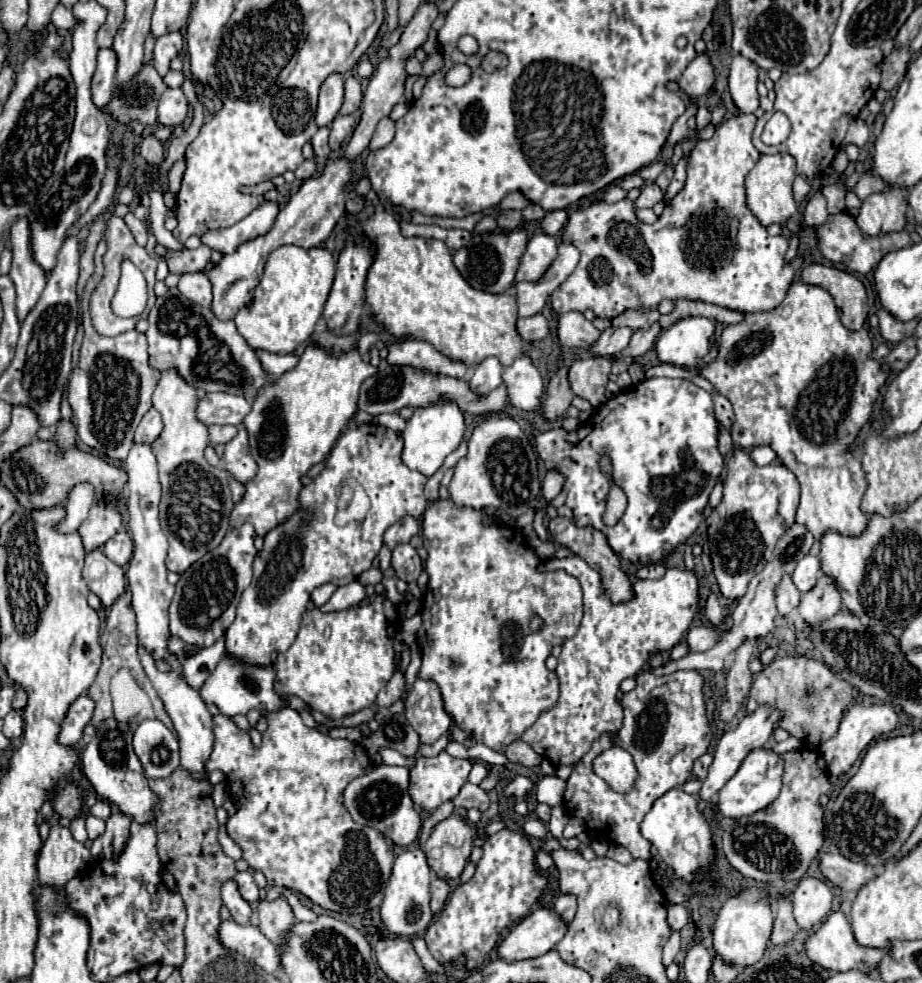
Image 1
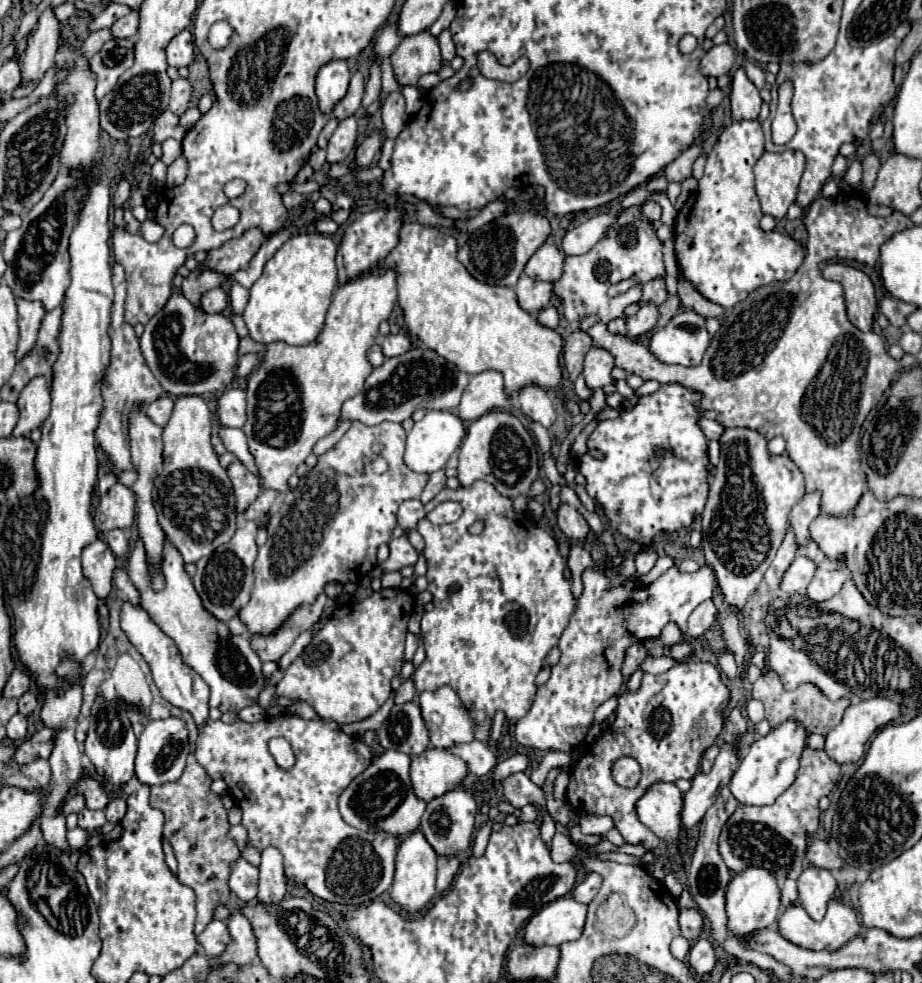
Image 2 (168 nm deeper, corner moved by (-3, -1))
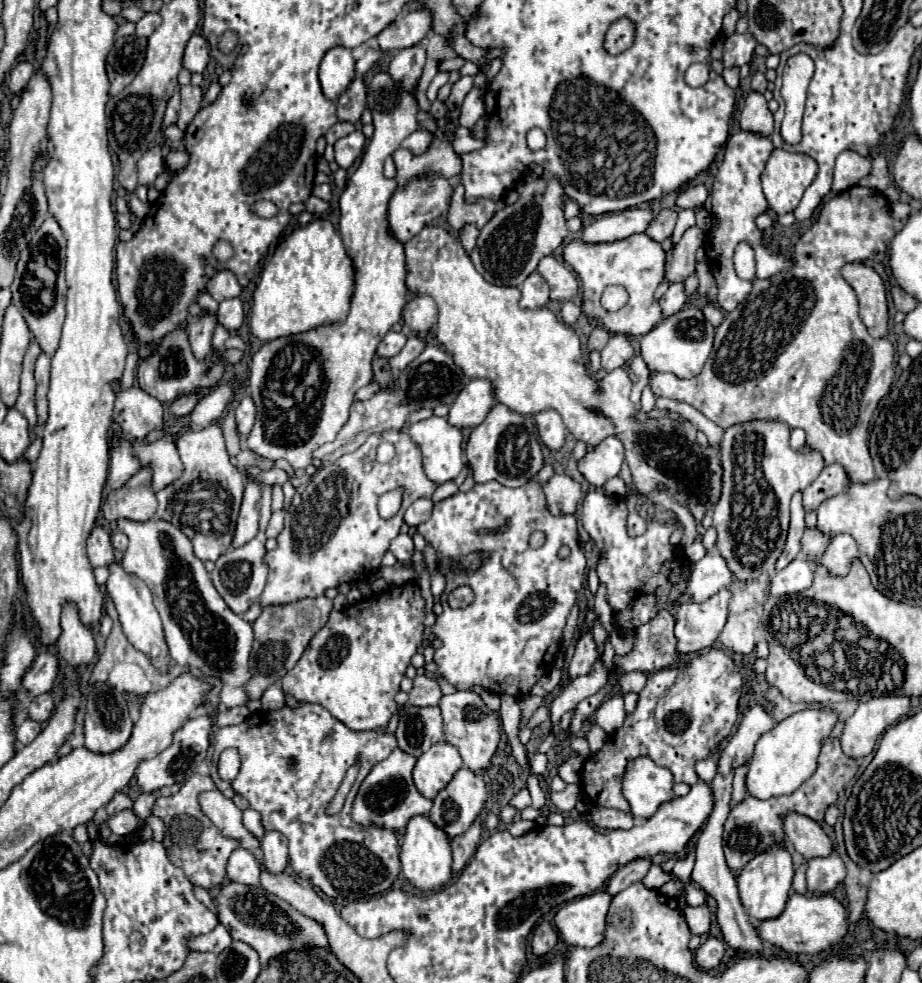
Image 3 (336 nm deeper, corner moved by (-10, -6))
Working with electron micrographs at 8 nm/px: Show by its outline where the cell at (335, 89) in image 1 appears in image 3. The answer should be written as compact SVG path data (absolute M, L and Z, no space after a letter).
M336 46L326 52L320 64L320 84L328 100L336 100L356 78L354 58L348 48Z

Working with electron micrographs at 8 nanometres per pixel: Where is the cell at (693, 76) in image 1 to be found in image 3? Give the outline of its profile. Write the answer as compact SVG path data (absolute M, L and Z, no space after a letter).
M748 32L728 36L726 44L724 44L724 56L722 56L724 68L740 68L740 66L748 64L752 60L754 48L756 48L756 40L752 40L752 36L748 36Z

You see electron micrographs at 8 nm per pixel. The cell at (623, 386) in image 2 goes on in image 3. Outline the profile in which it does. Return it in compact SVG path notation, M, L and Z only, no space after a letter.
M696 306L682 308L676 316L664 318L658 322L640 342L642 358L652 372L672 372L680 378L694 378L700 374L708 354L712 352L712 340L714 340L714 328L704 318L702 310Z

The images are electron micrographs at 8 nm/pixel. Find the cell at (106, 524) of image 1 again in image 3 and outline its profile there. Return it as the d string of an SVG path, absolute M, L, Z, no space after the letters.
M142 468L122 488L112 490L102 502L104 518L114 524L116 520L148 522L156 514L156 496L150 486L150 472Z

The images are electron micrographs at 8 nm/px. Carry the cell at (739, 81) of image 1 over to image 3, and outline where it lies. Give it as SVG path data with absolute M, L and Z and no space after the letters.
M750 92L746 96L744 108L740 112L740 128L748 132L758 132L764 136L772 134L774 118L766 106L766 98L760 92Z

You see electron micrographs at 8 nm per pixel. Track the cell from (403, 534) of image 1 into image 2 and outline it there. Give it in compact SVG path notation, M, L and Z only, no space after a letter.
M407 499L405 503L401 503L399 507L399 513L397 513L397 523L409 531L409 529L415 529L417 527L417 521L425 517L425 511L423 511L423 503L417 501L417 499Z

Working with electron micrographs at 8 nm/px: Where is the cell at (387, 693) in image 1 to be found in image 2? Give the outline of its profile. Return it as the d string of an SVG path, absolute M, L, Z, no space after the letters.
M413 677L403 681L401 687L395 691L395 703L407 703L407 701L413 701L415 697L417 697L417 689L413 683Z

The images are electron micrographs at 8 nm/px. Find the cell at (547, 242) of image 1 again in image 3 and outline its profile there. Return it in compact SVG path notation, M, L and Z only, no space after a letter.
M546 256L540 260L538 274L548 282L552 300L564 302L578 292L576 274L570 268L566 268L562 262L558 262L554 256Z

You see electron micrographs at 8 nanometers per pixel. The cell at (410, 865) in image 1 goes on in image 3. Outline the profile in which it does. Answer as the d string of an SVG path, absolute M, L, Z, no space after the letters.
M414 816L408 822L404 842L402 842L402 848L400 848L400 862L402 862L402 872L404 872L406 882L410 886L422 890L422 892L440 890L452 878L452 872L450 872L450 864L452 864L450 842L444 836L444 832L440 832L440 828L436 828L426 816Z

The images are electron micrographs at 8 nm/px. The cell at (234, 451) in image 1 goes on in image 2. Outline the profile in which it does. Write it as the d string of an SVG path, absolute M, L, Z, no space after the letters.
M237 459L231 463L231 467L227 471L229 471L229 479L233 483L233 491L235 491L235 499L237 499L237 511L243 513L261 493L259 479L253 473L249 473Z

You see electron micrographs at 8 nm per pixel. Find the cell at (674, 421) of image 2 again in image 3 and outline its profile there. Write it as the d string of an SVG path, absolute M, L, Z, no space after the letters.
M608 436L578 462L578 468L588 482L592 482L594 486L602 486L606 480L620 474L622 462L624 462L622 440L618 436Z

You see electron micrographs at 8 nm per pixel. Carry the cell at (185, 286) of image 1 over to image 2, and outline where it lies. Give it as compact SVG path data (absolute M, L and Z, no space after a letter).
M217 287L217 289L211 289L209 293L205 293L201 303L203 303L205 313L223 313L229 305L229 297L221 287Z

